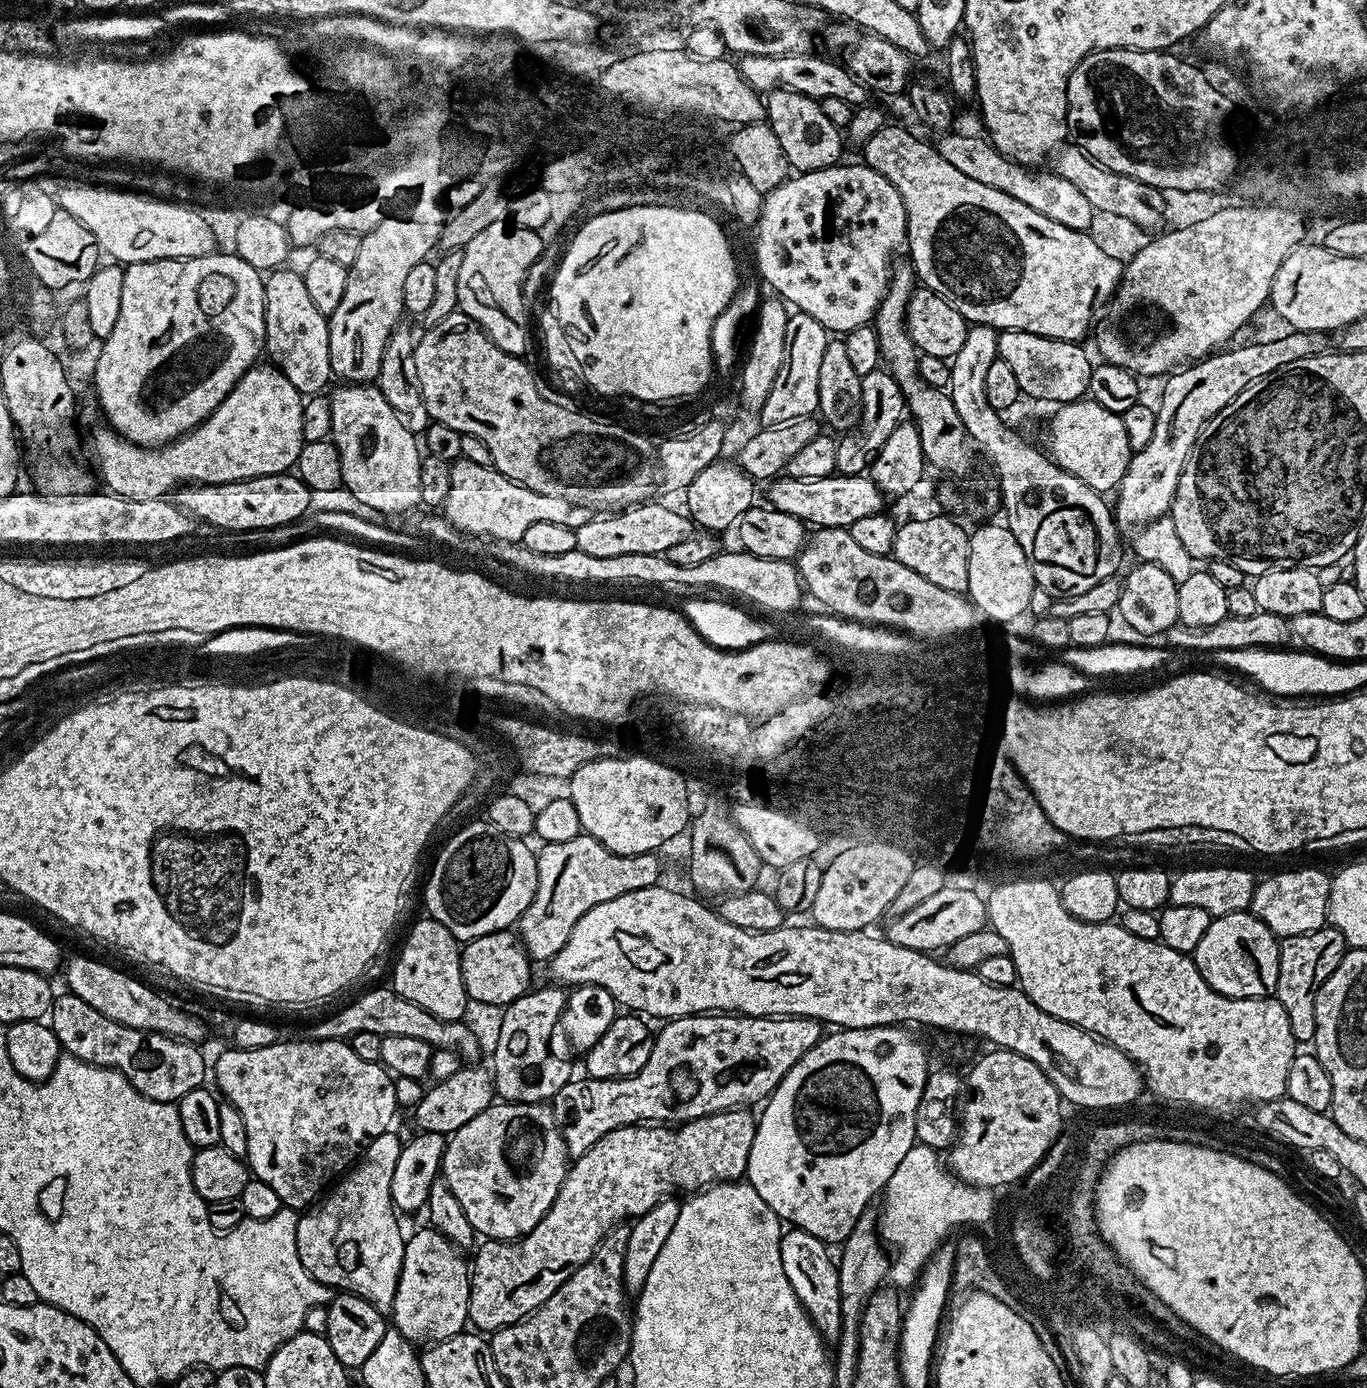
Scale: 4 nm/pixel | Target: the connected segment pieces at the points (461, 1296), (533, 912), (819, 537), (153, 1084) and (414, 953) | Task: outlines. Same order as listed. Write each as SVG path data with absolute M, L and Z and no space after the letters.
M423 1226L416 1233L409 1235L404 1241L405 1253L402 1255L401 1274L398 1278L397 1293L394 1294L391 1323L406 1339L411 1342L435 1342L457 1336L465 1331L469 1323L468 1299L472 1289L470 1264L463 1260L461 1249L452 1244L444 1235L431 1226Z
M583 834L570 838L570 842L544 844L541 849L536 858L538 890L518 921L519 938L533 961L550 962L554 954L566 946L570 930L578 926L578 918L598 906L598 902L610 902L610 898L618 898L618 894L654 888L661 883L656 852L633 856L614 854L593 836Z
M818 528L807 537L806 543L795 561L803 587L829 613L845 620L859 621L862 624L880 625L888 629L899 629L904 633L921 638L941 638L957 632L966 632L977 623L978 613L961 593L942 590L934 586L922 574L914 574L910 566L902 566L896 557L889 554L879 556L862 550L854 538L850 538L847 528Z
M71 994L57 995L52 1002L50 1013L50 1027L58 1038L61 1049L67 1055L78 1058L84 1064L97 1064L103 1068L113 1068L123 1074L128 1079L130 1086L146 1098L157 1100L158 1102L179 1102L190 1090L201 1087L204 1080L204 1056L199 1051L197 1045L189 1044L186 1040L175 1040L173 1036L158 1034L157 1032L139 1032L130 1026L122 1026L122 1022L114 1022L114 1018L106 1018L106 1014L101 1014L94 1010L82 998Z
M423 918L408 932L404 940L404 949L392 968L390 987L402 998L422 1006L430 1014L443 1020L464 1020L464 1011L470 1007L468 992L462 982L460 965L461 945L434 919Z

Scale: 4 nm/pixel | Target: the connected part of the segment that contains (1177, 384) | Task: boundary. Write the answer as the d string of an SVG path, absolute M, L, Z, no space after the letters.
M1288 330L1285 333L1277 340L1260 340L1257 344L1240 344L1237 348L1228 346L1217 350L1203 360L1171 373L1163 381L1164 393L1156 408L1154 434L1142 450L1132 453L1126 474L1122 474L1122 482L1114 490L1114 519L1121 533L1135 534L1147 524L1169 515L1172 499L1178 490L1178 478L1192 447L1196 445L1198 434L1204 429L1204 424L1222 410L1222 406L1230 406L1230 402L1234 402L1250 382L1258 382L1258 378L1266 378L1266 374L1274 374L1274 370L1290 366L1290 362L1322 356L1329 347L1329 337L1322 332Z

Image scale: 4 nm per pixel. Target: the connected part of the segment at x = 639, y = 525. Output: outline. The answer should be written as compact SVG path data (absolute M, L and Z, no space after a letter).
M633 504L620 512L593 514L582 526L576 528L576 548L593 558L615 558L617 554L667 554L670 546L686 542L694 531L694 525L683 511L675 512L664 504Z

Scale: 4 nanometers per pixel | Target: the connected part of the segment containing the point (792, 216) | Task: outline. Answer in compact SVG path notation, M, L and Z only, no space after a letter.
M844 163L793 175L774 190L763 193L761 216L754 227L756 268L761 278L786 305L797 312L810 314L814 322L832 334L847 334L873 319L876 307L888 289L894 263L892 255L905 247L908 234L902 194L868 164Z

